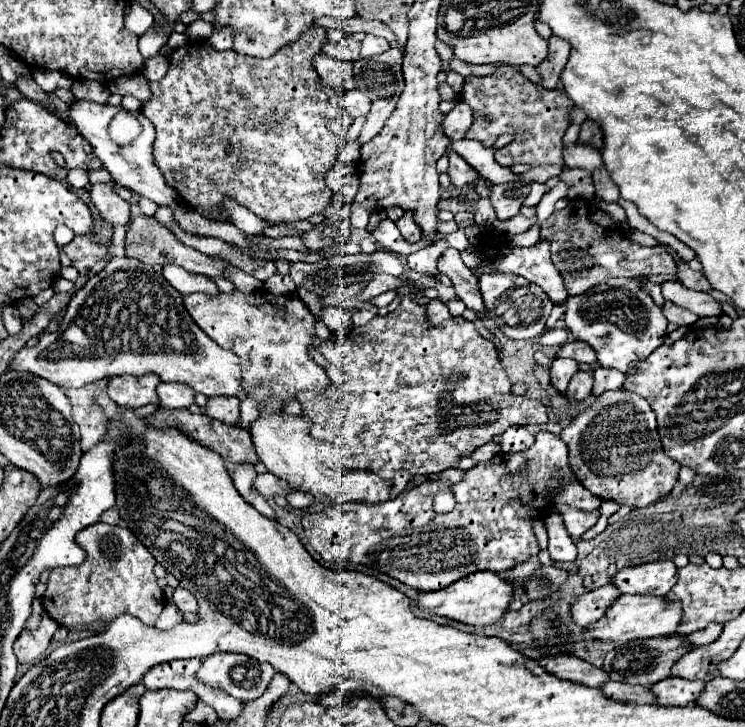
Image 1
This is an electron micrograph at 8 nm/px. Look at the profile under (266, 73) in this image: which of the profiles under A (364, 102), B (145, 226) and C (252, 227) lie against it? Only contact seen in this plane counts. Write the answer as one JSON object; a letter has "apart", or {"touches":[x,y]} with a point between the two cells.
{"A":{"touches":[345,108]},"B":"apart","C":{"touches":[247,209]}}

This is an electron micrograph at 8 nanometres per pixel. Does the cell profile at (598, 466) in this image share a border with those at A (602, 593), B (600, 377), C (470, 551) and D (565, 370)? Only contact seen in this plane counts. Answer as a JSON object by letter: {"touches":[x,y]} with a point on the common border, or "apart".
{"A":"apart","B":{"touches":[609,390]},"C":{"touches":[572,471]},"D":"apart"}

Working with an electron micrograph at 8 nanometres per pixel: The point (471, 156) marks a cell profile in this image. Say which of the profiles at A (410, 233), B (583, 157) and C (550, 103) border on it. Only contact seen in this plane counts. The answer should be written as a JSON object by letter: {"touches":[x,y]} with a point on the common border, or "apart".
{"A":"apart","B":"apart","C":{"touches":[494,144]}}

